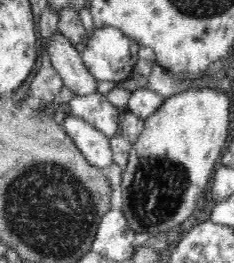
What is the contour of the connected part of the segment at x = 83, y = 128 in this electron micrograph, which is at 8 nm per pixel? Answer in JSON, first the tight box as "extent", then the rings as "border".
{"extent":[63,113,113,169],"border":[[[71,113],[64,118],[63,126],[91,166],[104,169],[113,163],[112,148],[106,134]]]}

